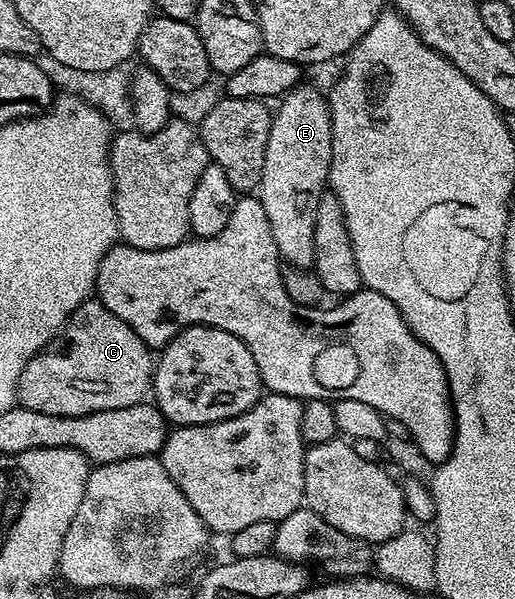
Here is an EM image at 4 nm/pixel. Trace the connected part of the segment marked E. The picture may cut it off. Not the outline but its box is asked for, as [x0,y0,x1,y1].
[256,85,332,268]

